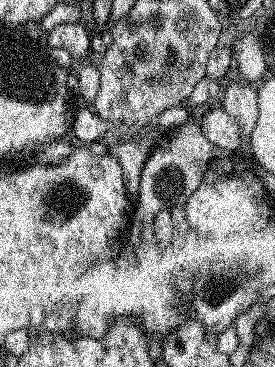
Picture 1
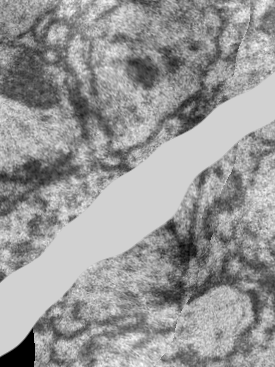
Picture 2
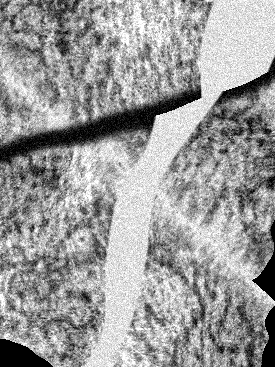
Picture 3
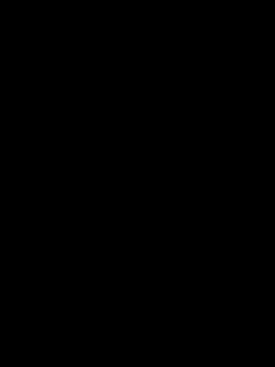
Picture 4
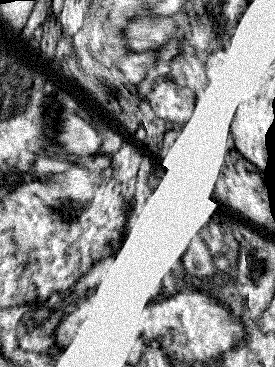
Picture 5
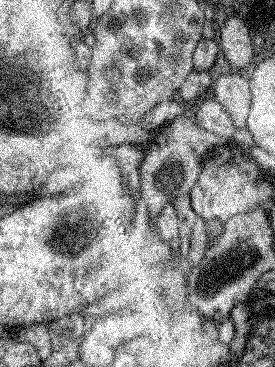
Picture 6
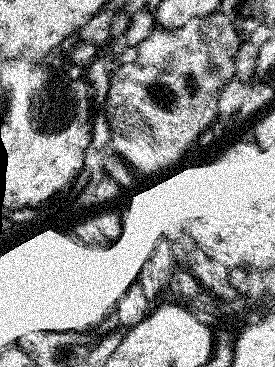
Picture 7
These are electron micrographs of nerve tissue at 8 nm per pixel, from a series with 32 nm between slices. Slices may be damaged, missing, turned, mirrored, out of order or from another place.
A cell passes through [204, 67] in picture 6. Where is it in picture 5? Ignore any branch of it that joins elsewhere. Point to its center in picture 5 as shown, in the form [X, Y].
[156, 29]

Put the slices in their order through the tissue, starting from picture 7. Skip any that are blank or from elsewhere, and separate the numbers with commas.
7, 2, 3, 5, 1, 6

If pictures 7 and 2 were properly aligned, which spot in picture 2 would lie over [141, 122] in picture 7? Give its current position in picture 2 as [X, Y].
[131, 113]

